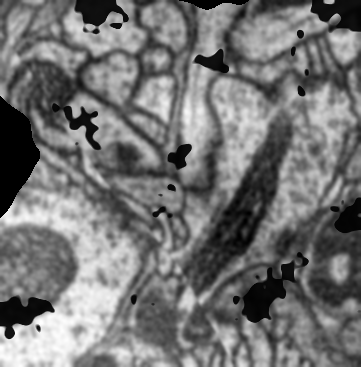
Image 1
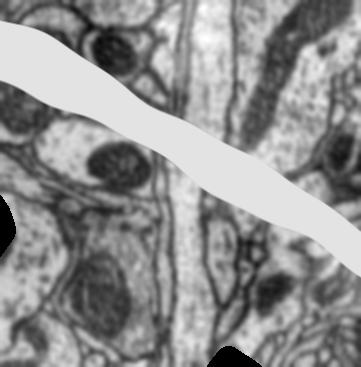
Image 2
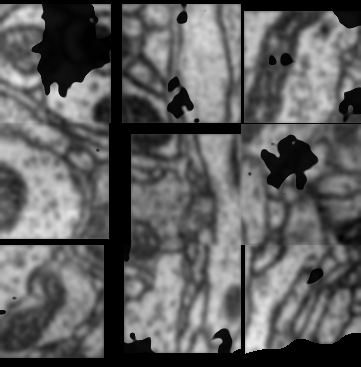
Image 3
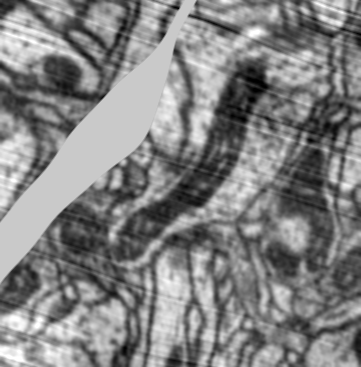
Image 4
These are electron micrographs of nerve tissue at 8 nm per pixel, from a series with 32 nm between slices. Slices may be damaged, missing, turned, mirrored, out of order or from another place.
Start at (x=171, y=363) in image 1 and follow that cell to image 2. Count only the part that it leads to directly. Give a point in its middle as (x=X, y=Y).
(x=95, y=362)

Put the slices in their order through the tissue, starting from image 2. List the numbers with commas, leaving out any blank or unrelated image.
2, 3, 4, 1

